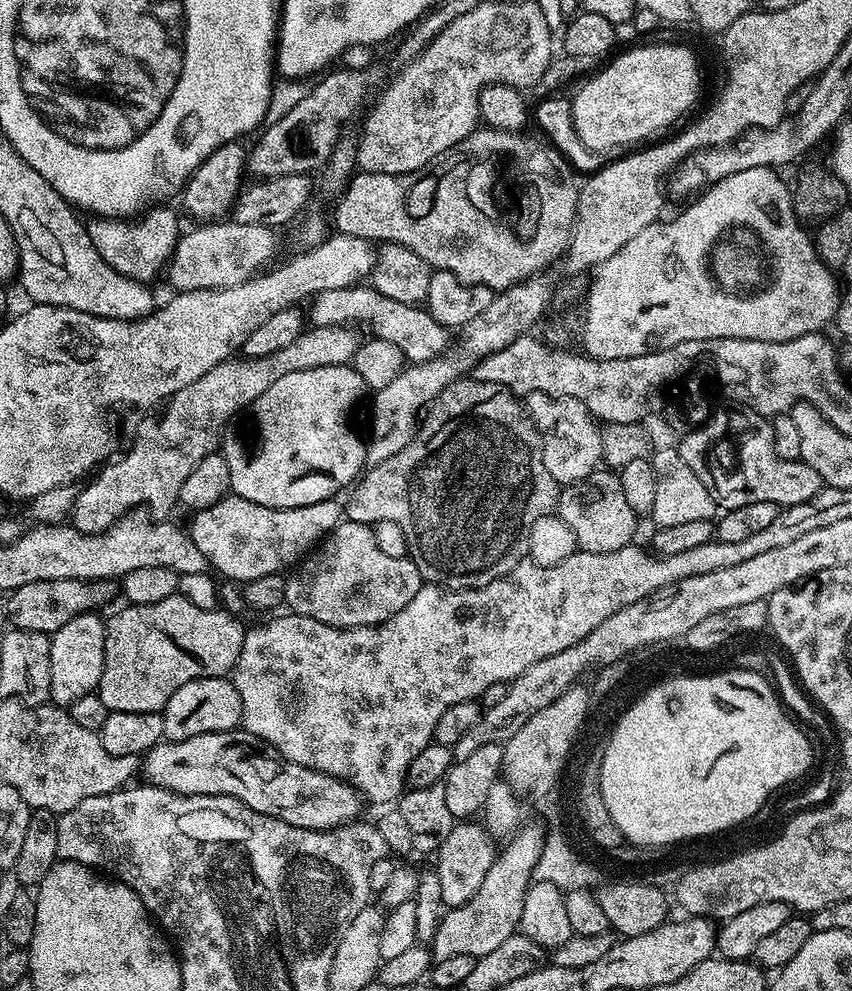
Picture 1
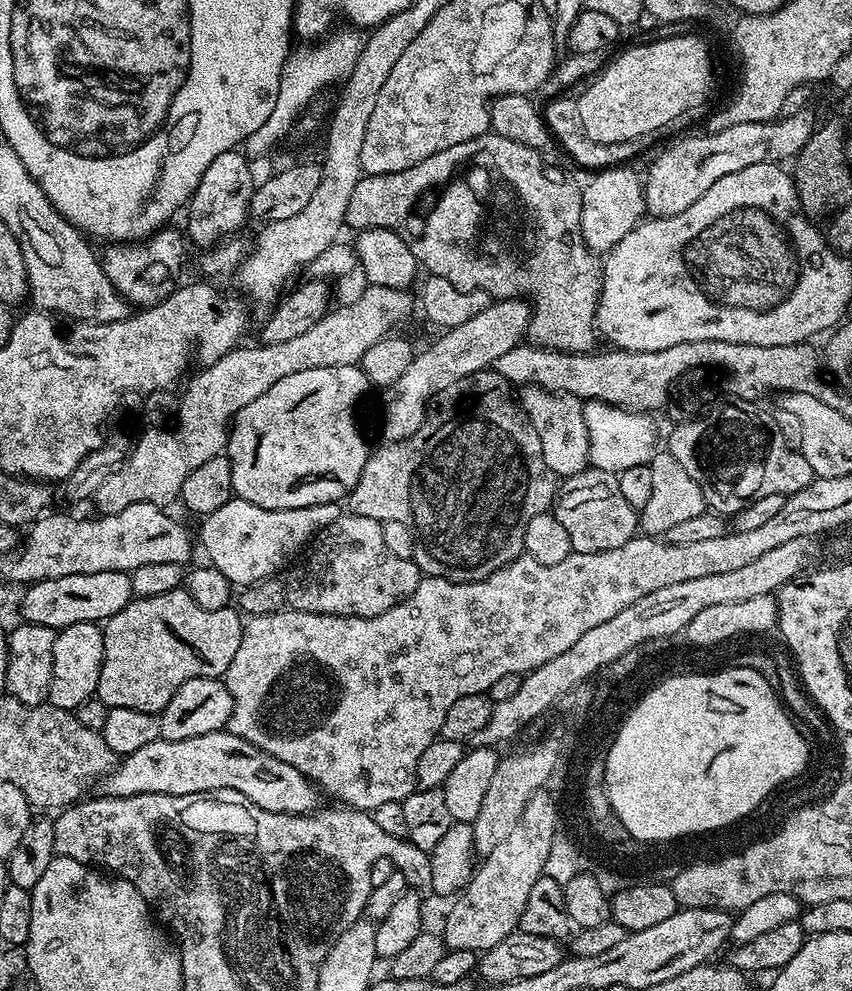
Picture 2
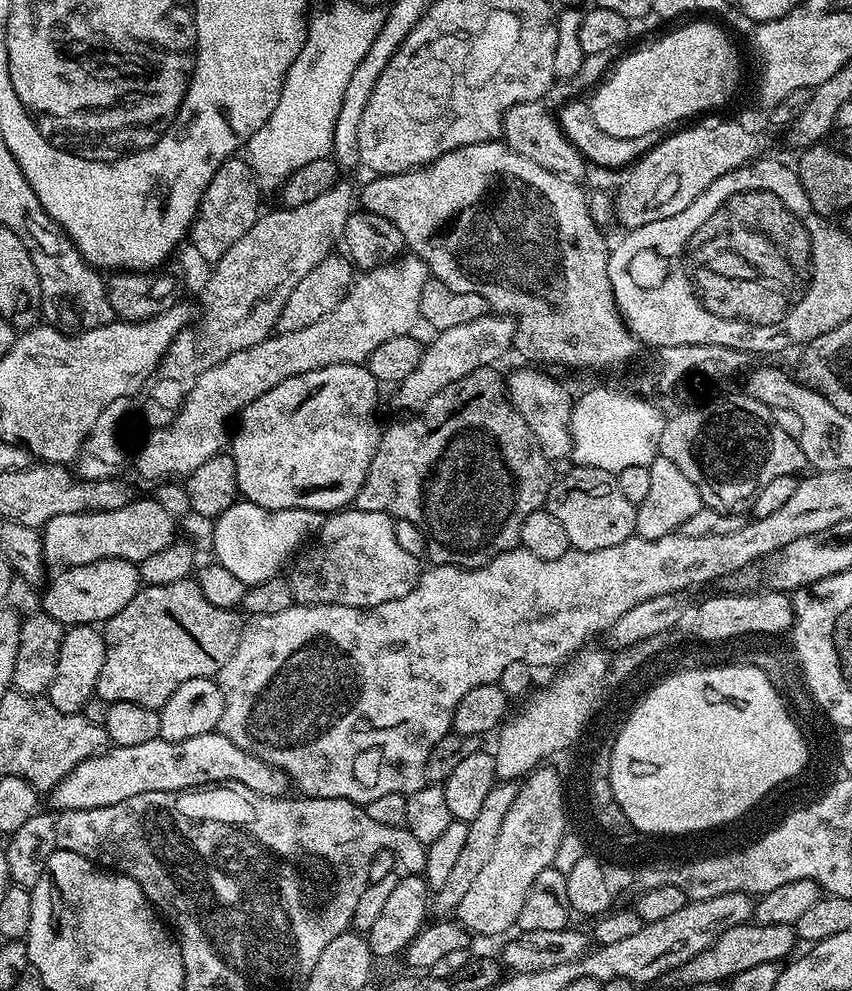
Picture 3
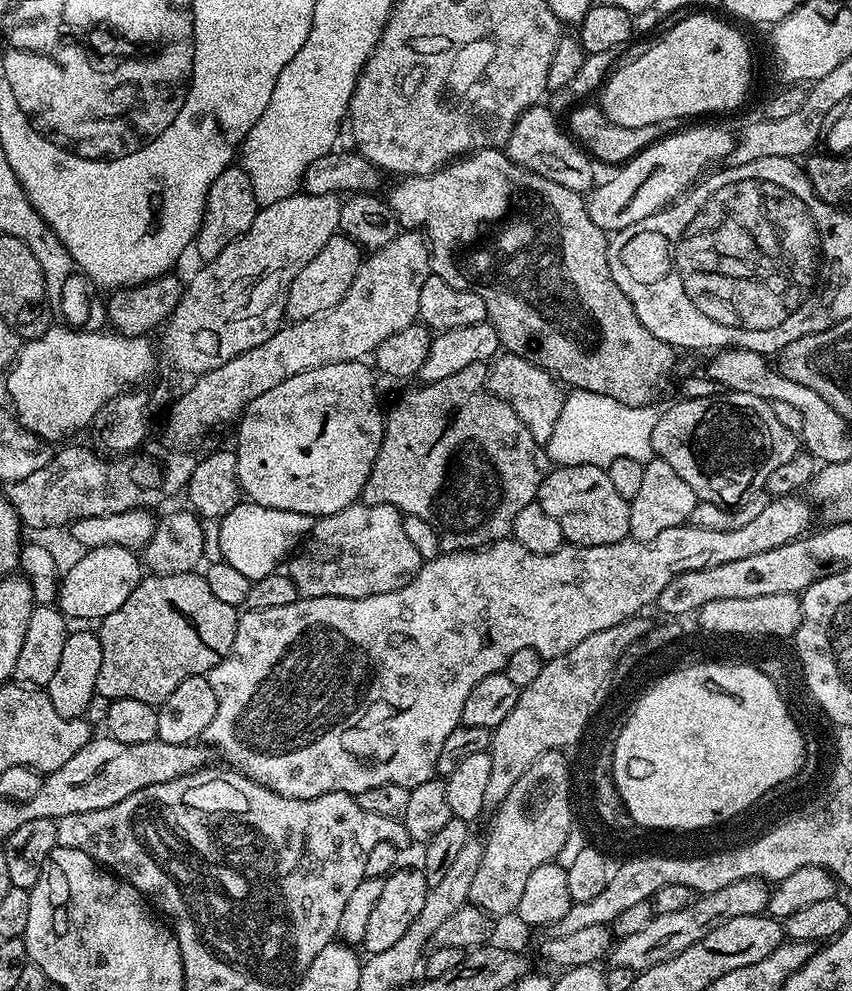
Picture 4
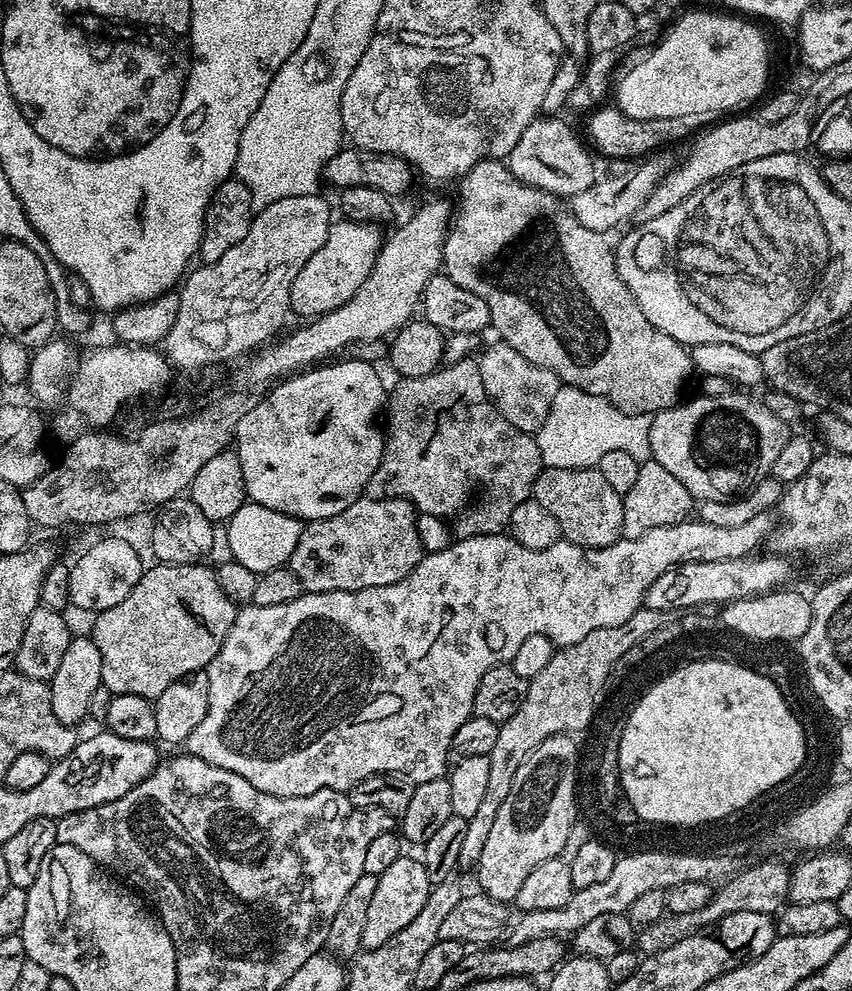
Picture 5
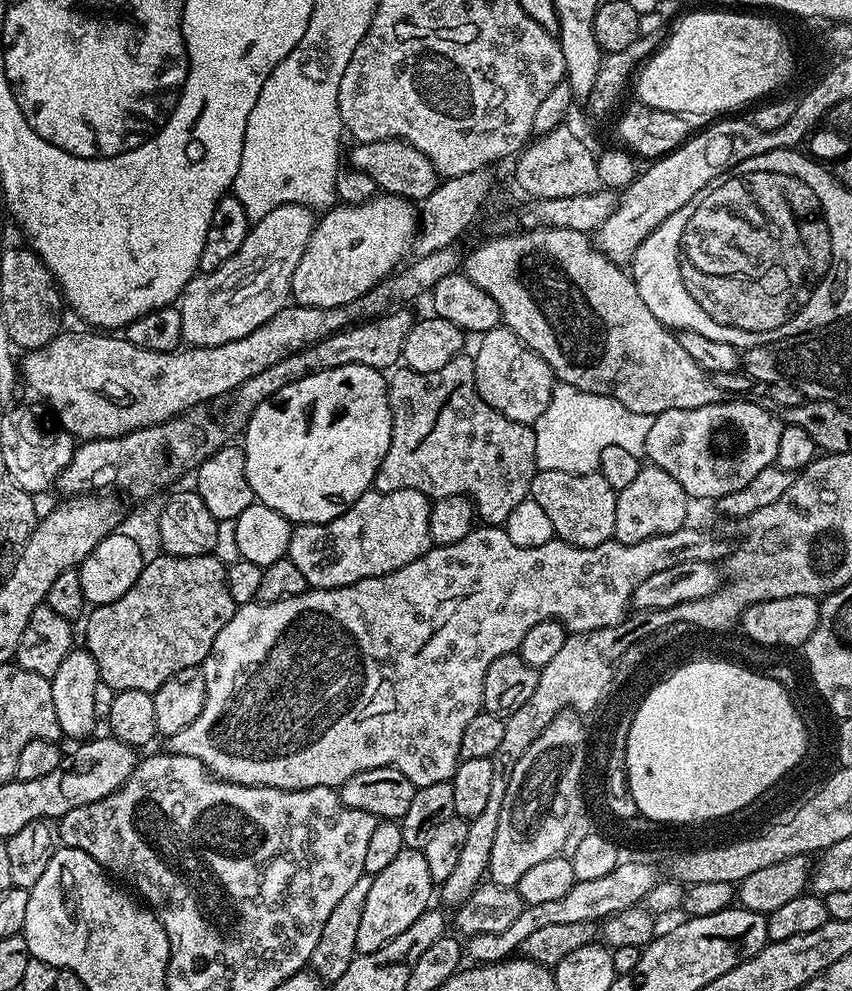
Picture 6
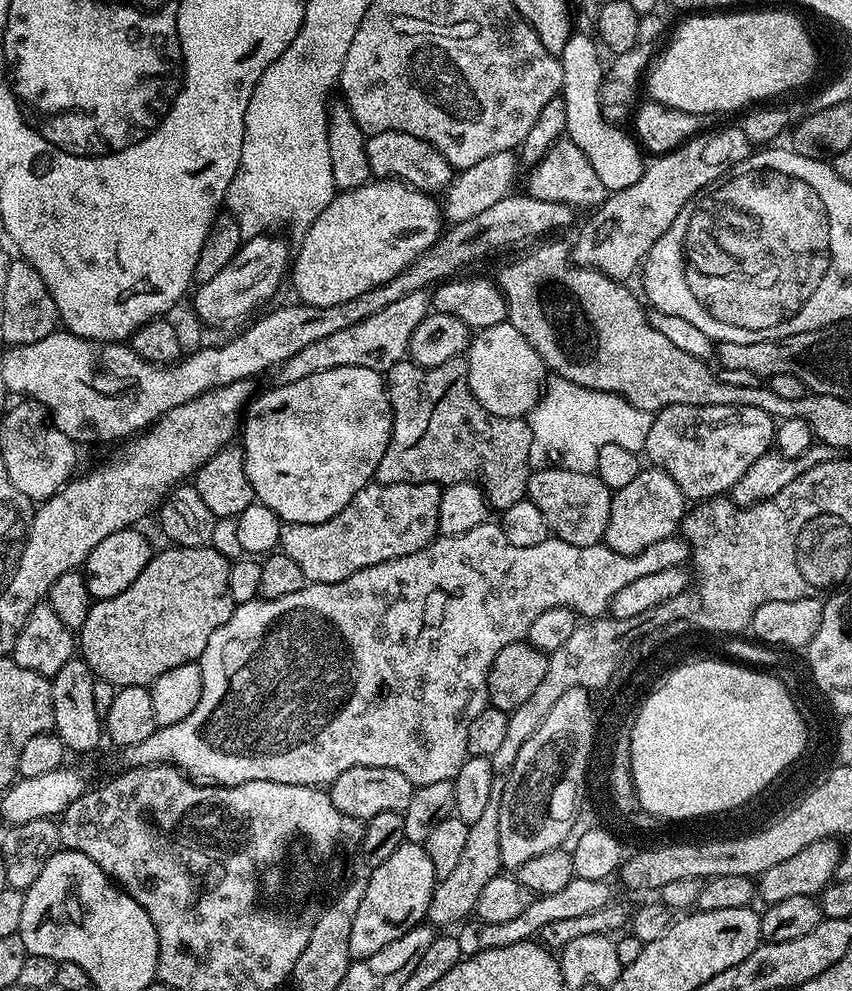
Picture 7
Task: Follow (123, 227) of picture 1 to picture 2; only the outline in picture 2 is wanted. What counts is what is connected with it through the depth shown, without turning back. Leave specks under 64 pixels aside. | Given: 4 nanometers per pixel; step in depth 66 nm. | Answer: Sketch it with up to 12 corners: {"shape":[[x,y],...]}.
{"shape":[[165,226],[102,252],[129,305],[150,308],[178,287],[186,236]]}

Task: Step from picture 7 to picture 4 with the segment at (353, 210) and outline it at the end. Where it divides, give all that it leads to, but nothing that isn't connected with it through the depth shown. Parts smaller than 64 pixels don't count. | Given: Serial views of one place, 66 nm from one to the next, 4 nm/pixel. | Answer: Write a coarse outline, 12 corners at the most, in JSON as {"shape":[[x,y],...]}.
{"shape":[[337,234],[290,283],[285,317],[336,308],[362,263]]}

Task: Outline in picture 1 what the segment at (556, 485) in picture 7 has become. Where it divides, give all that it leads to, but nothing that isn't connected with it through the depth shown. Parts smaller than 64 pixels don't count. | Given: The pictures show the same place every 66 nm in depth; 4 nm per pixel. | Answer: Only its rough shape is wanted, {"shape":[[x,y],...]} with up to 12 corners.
{"shape":[[619,475],[561,491],[558,514],[581,552],[633,543],[638,517]]}

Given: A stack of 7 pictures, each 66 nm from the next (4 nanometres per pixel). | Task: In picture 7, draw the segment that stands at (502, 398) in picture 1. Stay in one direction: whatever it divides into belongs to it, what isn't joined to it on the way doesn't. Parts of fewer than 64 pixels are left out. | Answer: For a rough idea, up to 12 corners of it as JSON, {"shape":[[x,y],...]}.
{"shape":[[464,356],[387,372],[375,483],[527,497],[532,425],[495,416]]}

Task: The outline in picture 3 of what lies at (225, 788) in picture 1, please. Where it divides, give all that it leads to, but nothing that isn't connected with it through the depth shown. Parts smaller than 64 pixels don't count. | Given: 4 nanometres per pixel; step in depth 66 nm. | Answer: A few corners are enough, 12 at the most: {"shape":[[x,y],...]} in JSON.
{"shape":[[217,730],[109,747],[52,789],[60,812],[229,782],[263,796],[281,768]]}

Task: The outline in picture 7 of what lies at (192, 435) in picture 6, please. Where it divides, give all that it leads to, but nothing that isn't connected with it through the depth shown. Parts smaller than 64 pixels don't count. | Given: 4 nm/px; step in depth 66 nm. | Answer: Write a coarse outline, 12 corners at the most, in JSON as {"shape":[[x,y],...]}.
{"shape":[[425,289],[310,342],[275,383],[362,366],[387,374],[429,311]]}

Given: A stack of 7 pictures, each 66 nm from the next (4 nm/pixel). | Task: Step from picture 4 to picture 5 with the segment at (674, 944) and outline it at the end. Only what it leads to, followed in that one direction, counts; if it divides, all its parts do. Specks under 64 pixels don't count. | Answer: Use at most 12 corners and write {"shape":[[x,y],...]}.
{"shape":[[762,861],[723,881],[694,914],[666,914],[638,936],[661,952],[730,914],[776,914],[787,863]]}

